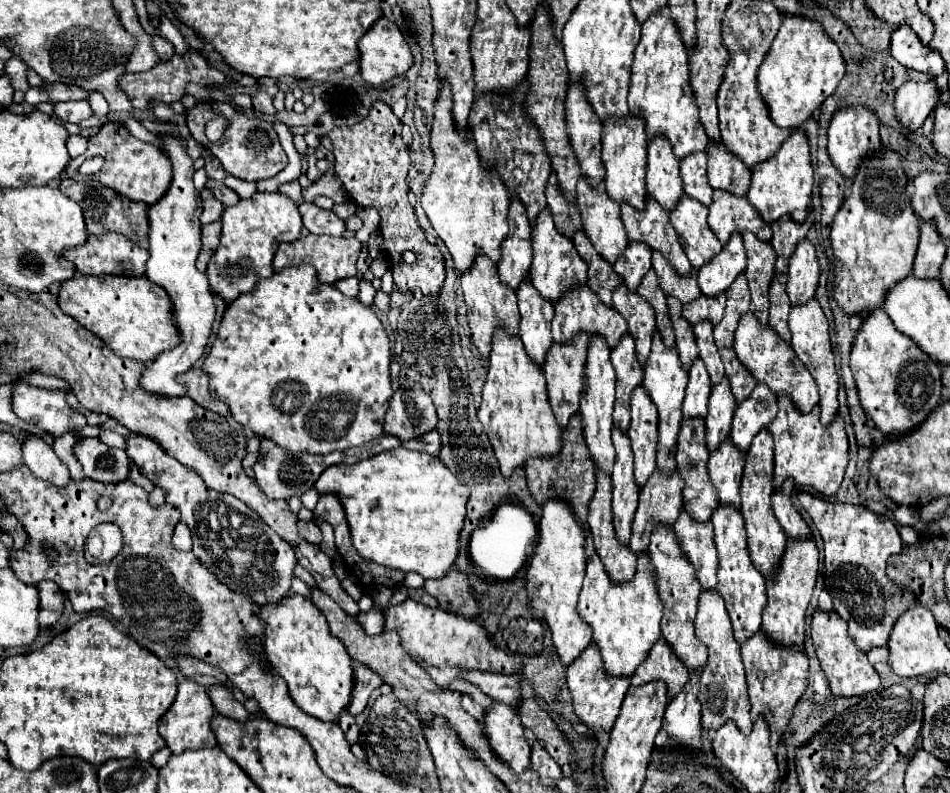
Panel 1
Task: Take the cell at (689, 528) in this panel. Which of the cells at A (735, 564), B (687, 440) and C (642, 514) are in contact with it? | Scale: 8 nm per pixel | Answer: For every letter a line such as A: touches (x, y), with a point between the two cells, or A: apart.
A: touches (716, 552)
B: touches (693, 518)
C: touches (677, 518)

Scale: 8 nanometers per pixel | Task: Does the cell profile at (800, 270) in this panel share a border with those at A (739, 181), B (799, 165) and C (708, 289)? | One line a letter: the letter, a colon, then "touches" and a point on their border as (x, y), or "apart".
A: apart
B: apart
C: apart

